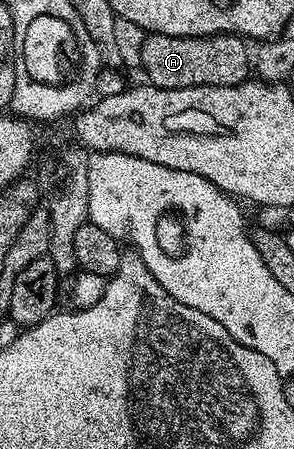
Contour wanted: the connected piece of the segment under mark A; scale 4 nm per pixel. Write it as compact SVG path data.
M231 31L216 37L178 37L153 33L144 39L141 47L141 69L147 72L146 80L159 89L185 87L229 87L240 85L253 73L253 57L247 53L248 42Z

